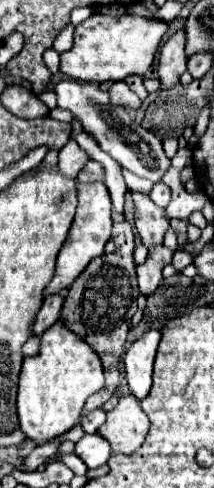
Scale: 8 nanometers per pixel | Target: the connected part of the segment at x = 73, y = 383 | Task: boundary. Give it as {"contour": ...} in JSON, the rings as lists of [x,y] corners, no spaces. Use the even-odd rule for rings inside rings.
{"contour":[[[60,322],[42,334],[40,352],[26,358],[18,384],[18,420],[20,430],[37,445],[43,445],[66,434],[80,422],[80,412],[88,396],[104,386],[102,364],[96,352],[64,328]]]}

